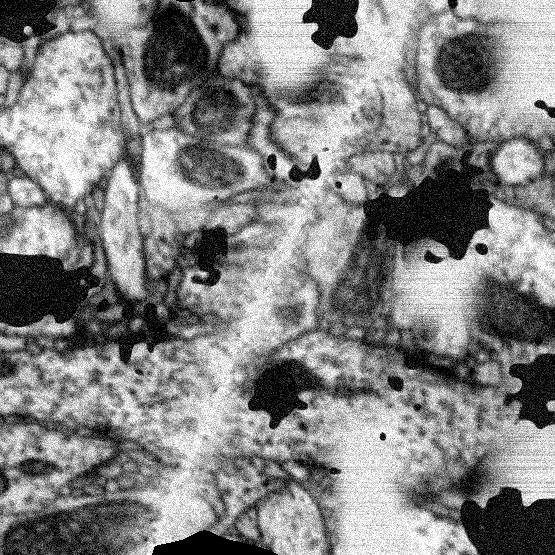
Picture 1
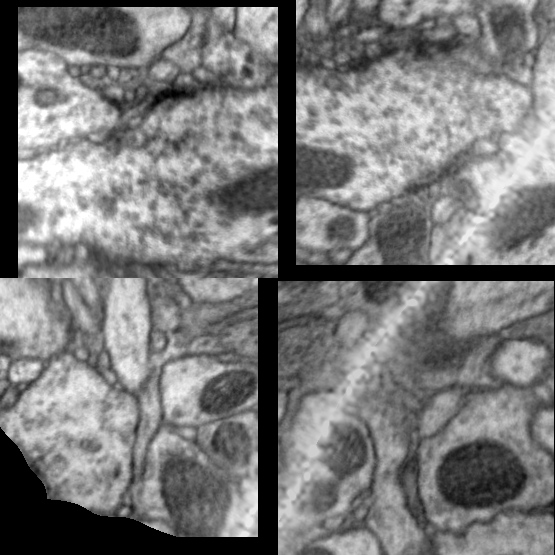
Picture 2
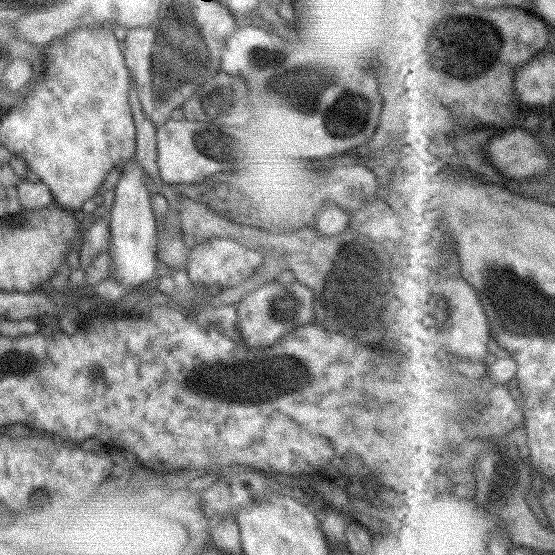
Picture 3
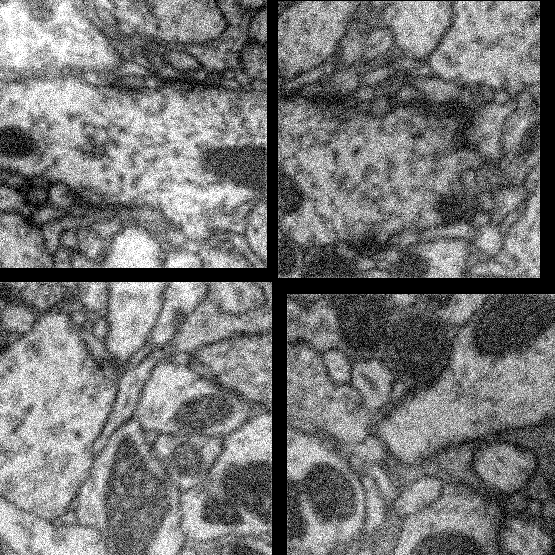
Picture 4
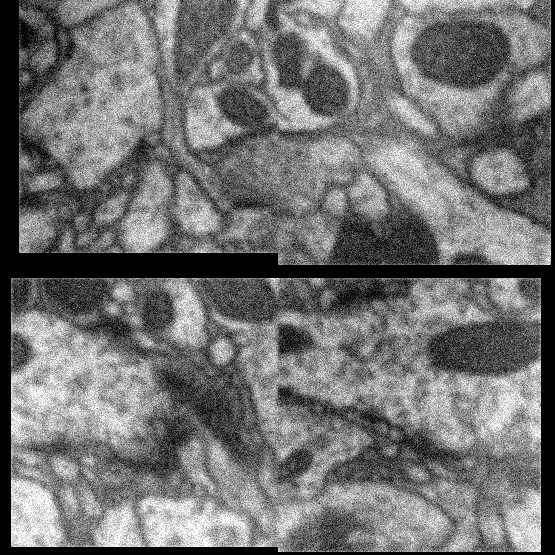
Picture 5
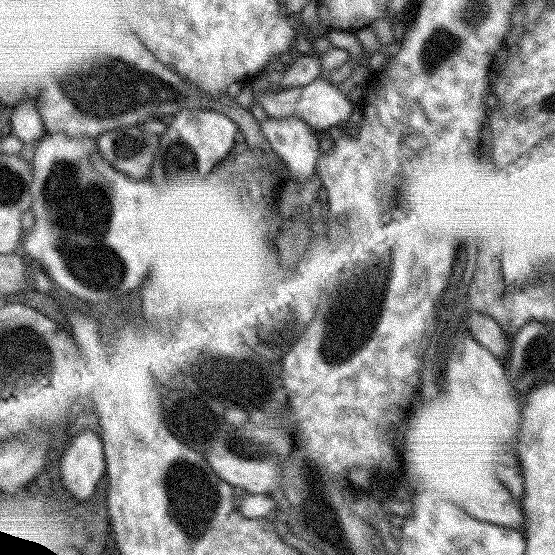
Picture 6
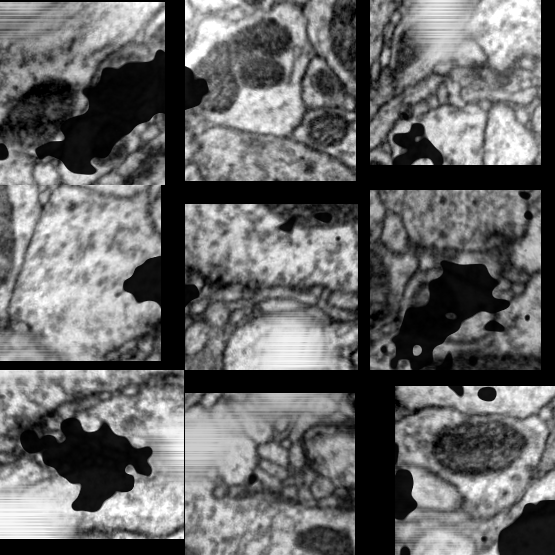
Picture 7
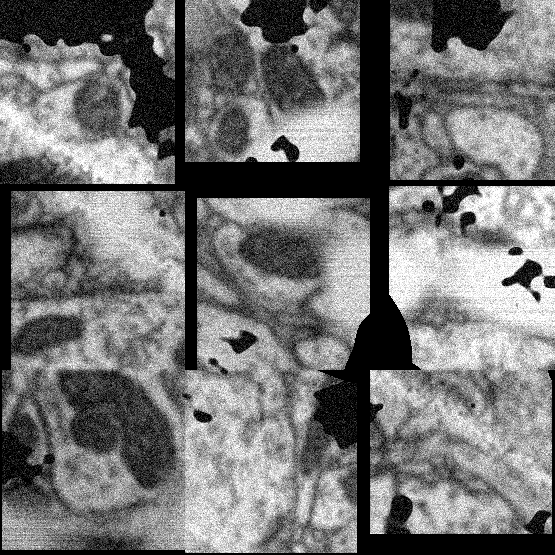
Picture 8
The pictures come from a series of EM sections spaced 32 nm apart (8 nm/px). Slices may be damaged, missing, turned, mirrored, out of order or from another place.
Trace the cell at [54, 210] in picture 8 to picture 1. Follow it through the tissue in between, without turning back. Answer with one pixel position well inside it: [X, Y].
[26, 191]

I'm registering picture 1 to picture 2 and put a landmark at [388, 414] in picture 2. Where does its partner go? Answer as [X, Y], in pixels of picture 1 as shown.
[401, 128]

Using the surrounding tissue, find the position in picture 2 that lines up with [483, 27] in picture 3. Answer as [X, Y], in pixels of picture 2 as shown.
[505, 492]

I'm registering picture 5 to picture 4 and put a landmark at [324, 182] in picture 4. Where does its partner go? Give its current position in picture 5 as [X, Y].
[58, 376]

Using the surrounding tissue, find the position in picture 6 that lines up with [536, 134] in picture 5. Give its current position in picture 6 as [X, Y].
[40, 491]

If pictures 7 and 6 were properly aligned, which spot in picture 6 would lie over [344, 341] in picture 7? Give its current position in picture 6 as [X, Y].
[490, 283]

